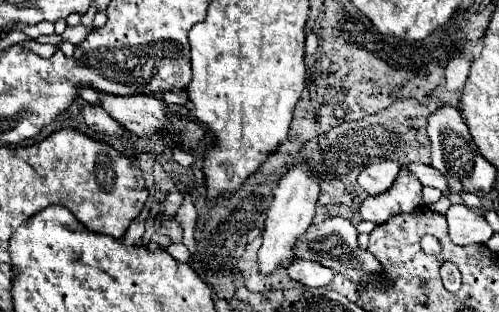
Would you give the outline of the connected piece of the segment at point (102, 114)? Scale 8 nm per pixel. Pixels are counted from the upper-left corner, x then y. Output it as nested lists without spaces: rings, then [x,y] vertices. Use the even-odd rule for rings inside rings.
[[[87,104],[87,106],[81,108],[81,114],[83,114],[87,126],[89,126],[93,132],[115,134],[115,136],[121,136],[121,134],[125,132],[101,106],[91,106],[91,104]]]

